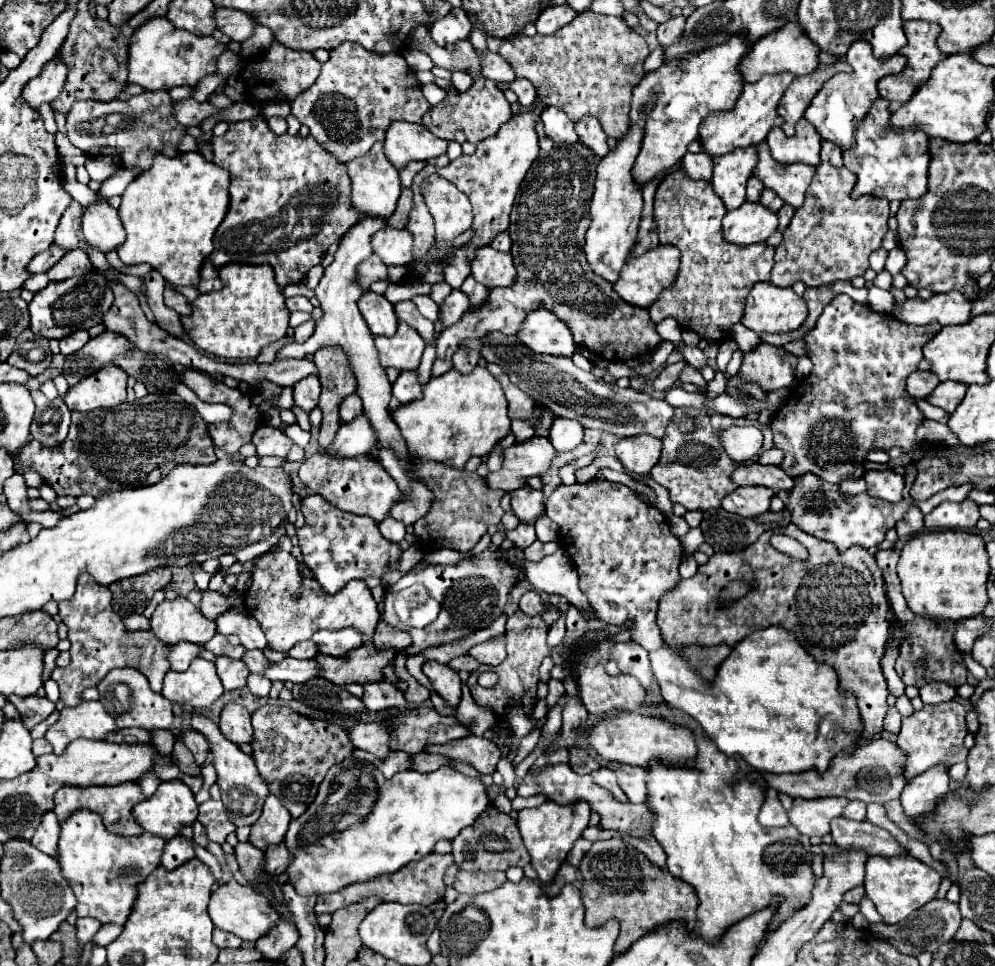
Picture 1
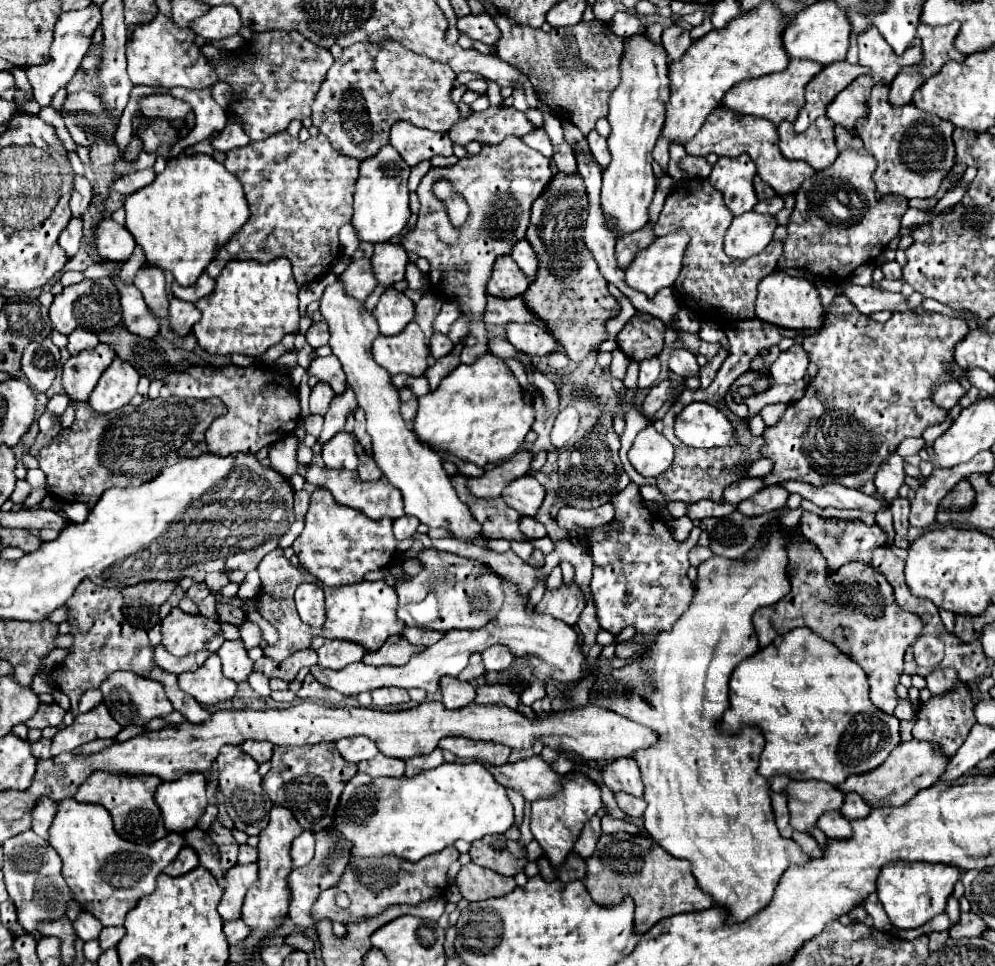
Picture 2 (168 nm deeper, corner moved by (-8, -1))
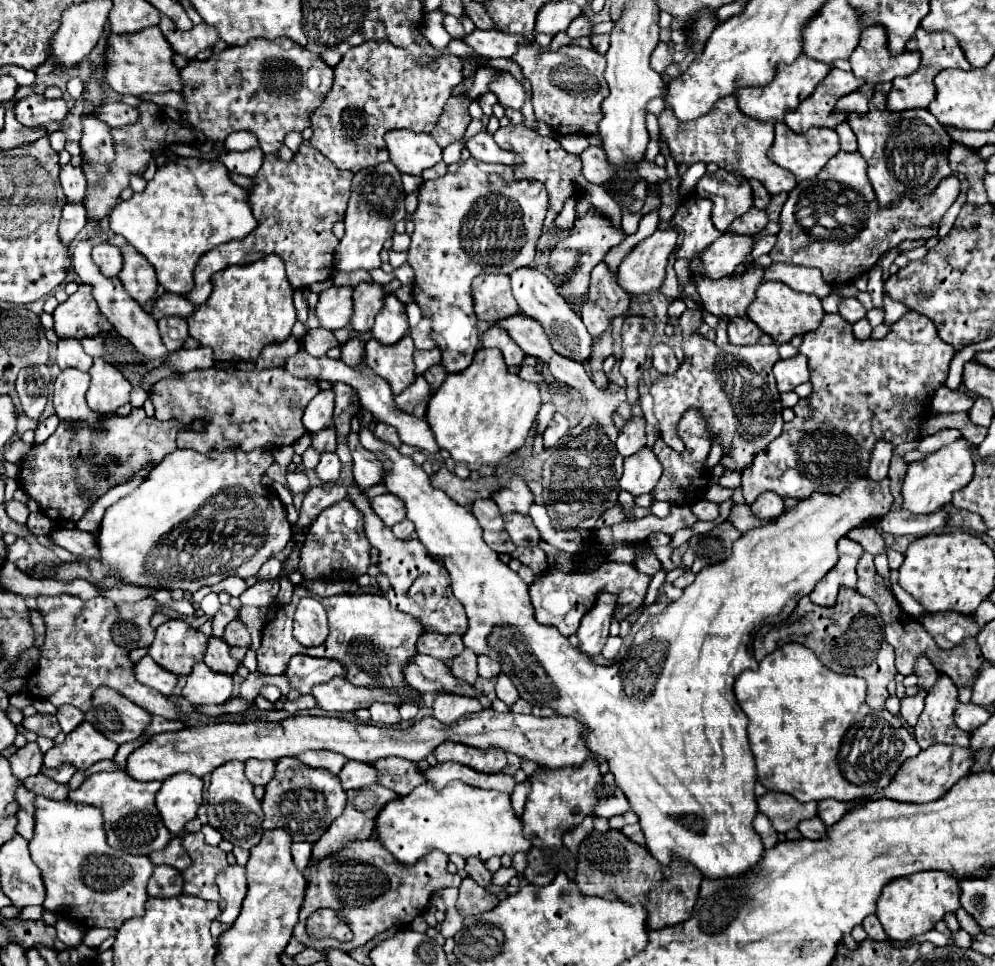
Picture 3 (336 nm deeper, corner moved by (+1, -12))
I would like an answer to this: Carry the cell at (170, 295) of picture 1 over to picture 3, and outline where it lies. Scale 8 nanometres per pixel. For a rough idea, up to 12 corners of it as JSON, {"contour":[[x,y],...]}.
{"contour":[[162,318],[158,330],[168,352],[188,338],[184,318]]}

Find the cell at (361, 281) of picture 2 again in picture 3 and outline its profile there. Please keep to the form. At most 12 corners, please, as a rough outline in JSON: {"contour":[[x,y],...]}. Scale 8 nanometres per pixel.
{"contour":[[324,290],[314,312],[322,328],[346,328],[352,290]]}

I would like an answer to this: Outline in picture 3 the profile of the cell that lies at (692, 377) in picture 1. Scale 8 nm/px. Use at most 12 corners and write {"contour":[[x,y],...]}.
{"contour":[[656,344],[652,366],[660,374],[674,374],[680,362],[666,344]]}

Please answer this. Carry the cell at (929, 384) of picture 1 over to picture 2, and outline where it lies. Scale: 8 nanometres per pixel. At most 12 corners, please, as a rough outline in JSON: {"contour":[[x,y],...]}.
{"contour":[[949,379],[933,387],[931,399],[949,411],[965,389]]}

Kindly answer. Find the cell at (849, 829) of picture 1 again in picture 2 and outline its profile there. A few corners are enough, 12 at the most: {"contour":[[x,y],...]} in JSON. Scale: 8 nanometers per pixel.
{"contour":[[829,811],[817,827],[829,839],[849,839],[851,821],[839,811]]}

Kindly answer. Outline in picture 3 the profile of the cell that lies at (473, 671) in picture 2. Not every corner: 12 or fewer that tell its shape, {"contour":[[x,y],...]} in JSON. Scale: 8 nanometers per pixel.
{"contour":[[466,648],[452,662],[456,678],[474,684],[476,654]]}

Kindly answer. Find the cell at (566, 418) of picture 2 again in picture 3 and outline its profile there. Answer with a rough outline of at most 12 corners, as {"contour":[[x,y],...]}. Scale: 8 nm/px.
{"contour":[[556,412],[544,430],[544,448],[552,448],[566,434],[568,420]]}

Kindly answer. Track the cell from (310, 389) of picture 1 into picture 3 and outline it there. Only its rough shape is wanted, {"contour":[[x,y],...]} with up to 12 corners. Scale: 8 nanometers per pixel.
{"contour":[[322,390],[306,406],[310,432],[334,428],[334,392]]}

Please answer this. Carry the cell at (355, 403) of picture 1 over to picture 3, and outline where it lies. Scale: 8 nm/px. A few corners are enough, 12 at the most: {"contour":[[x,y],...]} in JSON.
{"contour":[[348,436],[354,480],[362,490],[384,482],[382,462]]}

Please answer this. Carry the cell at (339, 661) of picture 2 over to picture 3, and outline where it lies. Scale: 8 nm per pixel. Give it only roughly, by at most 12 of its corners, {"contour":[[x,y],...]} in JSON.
{"contour":[[292,656],[284,674],[300,694],[344,676],[330,658]]}

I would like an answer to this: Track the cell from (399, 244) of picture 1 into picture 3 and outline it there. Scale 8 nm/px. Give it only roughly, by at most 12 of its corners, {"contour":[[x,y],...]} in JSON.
{"contour":[[380,284],[354,288],[352,330],[366,334],[382,310]]}

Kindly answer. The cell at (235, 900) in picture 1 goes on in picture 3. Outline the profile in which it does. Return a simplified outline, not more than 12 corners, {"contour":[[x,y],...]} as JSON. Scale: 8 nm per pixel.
{"contour":[[238,864],[216,876],[226,908],[220,922],[232,924],[246,896],[246,874]]}

